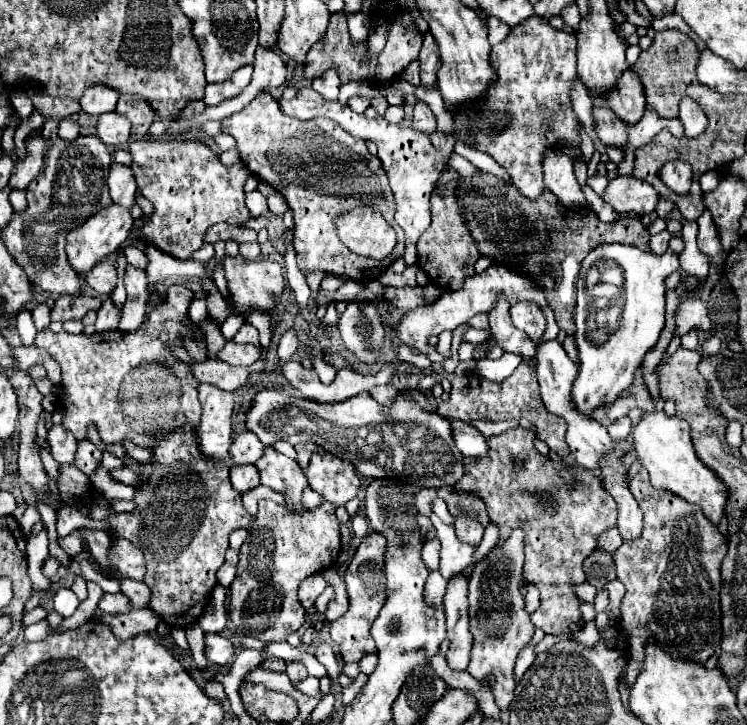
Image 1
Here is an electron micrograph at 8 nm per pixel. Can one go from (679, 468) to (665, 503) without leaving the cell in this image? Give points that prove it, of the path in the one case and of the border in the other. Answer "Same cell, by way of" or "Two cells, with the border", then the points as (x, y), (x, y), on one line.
Two cells, with the border (643, 469), (648, 471), (654, 488), (667, 490), (669, 493), (682, 498), (682, 500), (699, 506), (702, 512), (704, 512), (705, 517), (715, 527)

